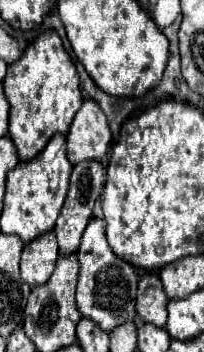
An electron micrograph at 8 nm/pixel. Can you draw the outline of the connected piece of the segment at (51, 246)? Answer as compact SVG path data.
M49 230L29 244L25 244L21 254L21 278L29 286L45 284L55 268L55 260L59 256L55 232Z

